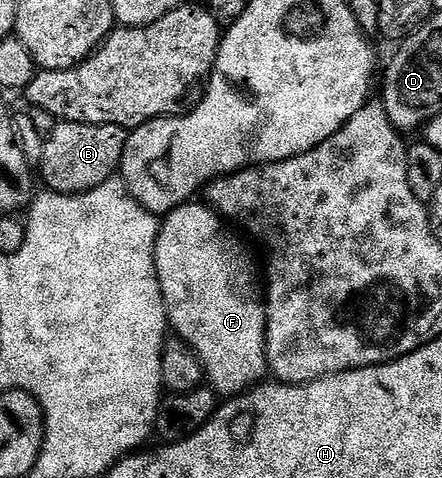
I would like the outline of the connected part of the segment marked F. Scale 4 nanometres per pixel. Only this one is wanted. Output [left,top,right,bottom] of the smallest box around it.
[156,204,269,395]

